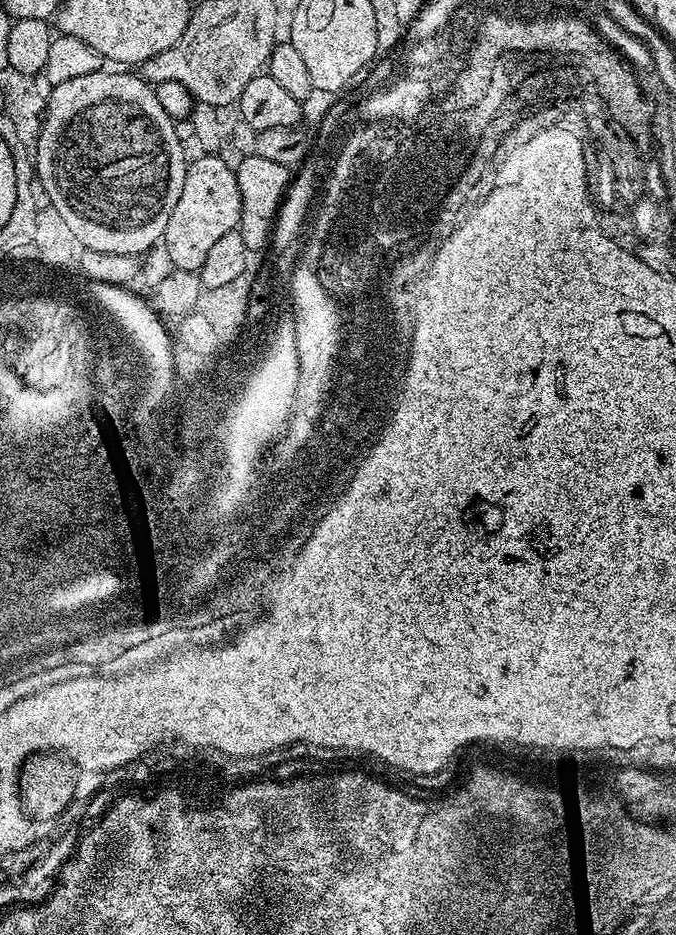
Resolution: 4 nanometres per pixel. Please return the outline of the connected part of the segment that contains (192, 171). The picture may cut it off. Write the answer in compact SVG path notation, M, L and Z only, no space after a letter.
M200 154L197 155L197 160L193 159L189 163L186 170L186 182L182 182L182 194L178 197L178 202L174 206L174 214L170 214L170 222L166 222L166 230L164 231L164 239L162 243L166 246L166 251L170 254L170 260L175 269L182 271L190 271L192 273L199 273L202 262L206 262L206 253L215 246L215 244L222 239L225 234L237 231L240 226L240 215L242 214L242 194L238 194L238 178L236 177L236 169L230 163L227 164L223 160L223 155L220 154Z

